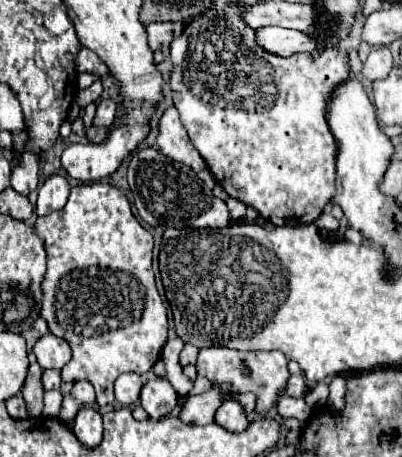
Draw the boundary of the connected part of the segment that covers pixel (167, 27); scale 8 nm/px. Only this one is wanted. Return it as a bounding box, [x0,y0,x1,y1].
[147,21,189,51]

